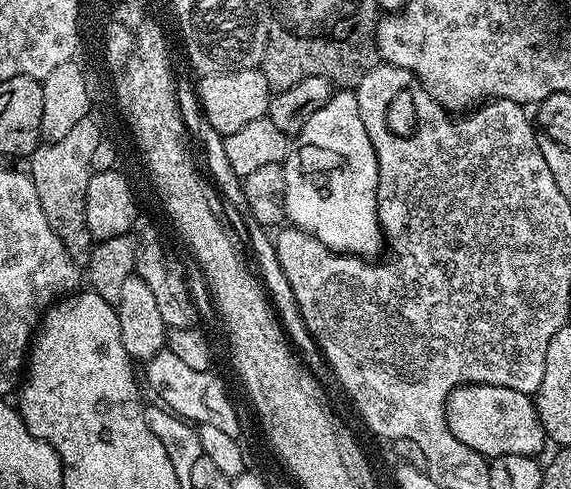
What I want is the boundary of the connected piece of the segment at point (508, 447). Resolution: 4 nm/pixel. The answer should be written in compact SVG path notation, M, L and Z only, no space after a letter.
M465 383L462 387L454 388L448 395L446 421L450 425L450 433L454 433L462 445L470 445L470 449L492 459L503 455L536 457L546 444L535 398L502 385Z

